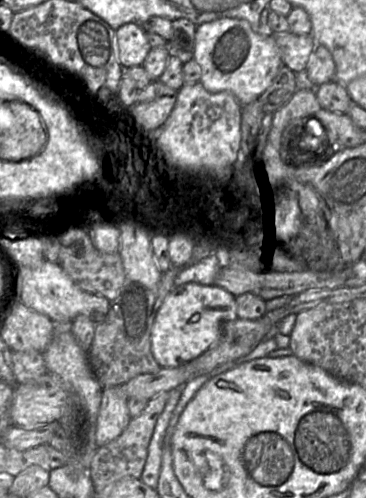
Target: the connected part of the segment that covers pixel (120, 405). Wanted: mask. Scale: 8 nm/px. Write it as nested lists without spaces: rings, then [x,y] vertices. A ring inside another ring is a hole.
[[[121,386],[103,390],[96,425],[96,445],[104,446],[116,439],[131,420],[128,399]]]

